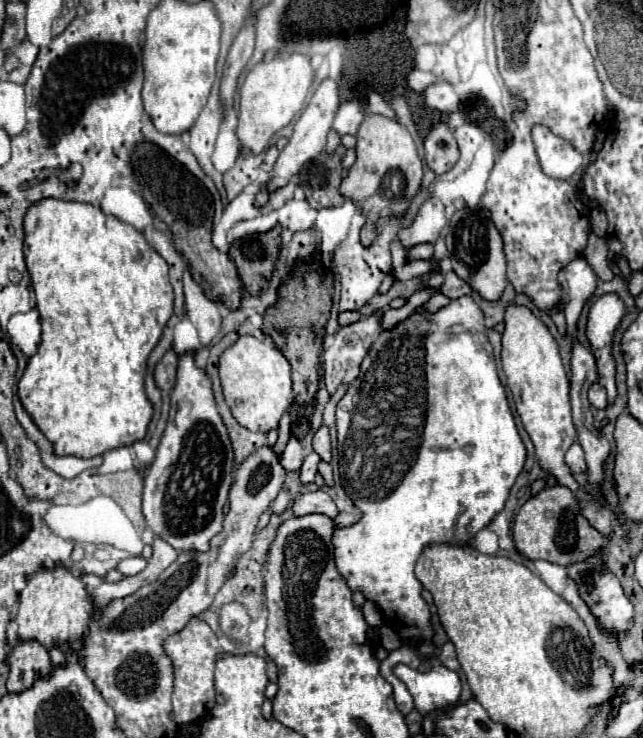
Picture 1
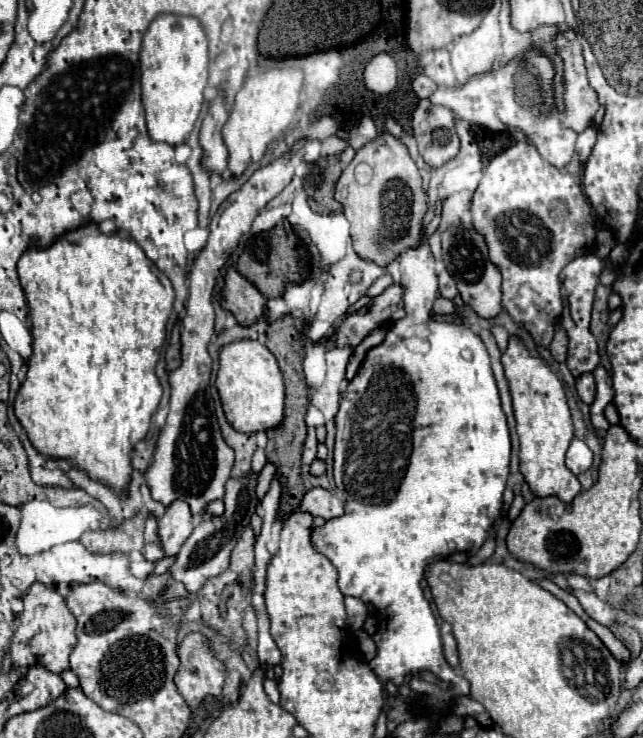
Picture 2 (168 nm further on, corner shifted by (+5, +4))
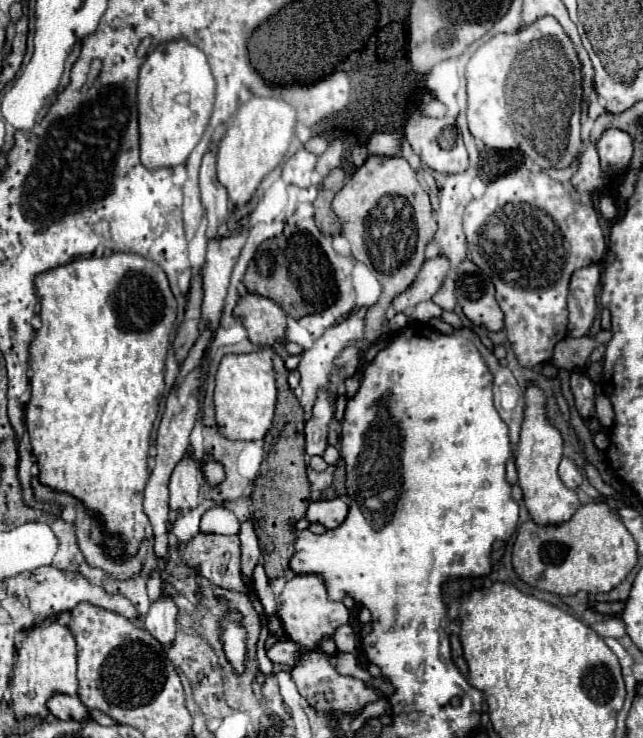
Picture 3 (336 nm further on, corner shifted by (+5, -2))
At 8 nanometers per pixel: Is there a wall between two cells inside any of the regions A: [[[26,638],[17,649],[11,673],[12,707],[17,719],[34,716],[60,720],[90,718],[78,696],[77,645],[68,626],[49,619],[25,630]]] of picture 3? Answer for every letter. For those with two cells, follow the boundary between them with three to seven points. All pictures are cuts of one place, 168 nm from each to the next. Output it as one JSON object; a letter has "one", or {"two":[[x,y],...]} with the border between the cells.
{"A":{"two":[[77,695],[55,692],[45,702],[45,707],[50,716]]}}

